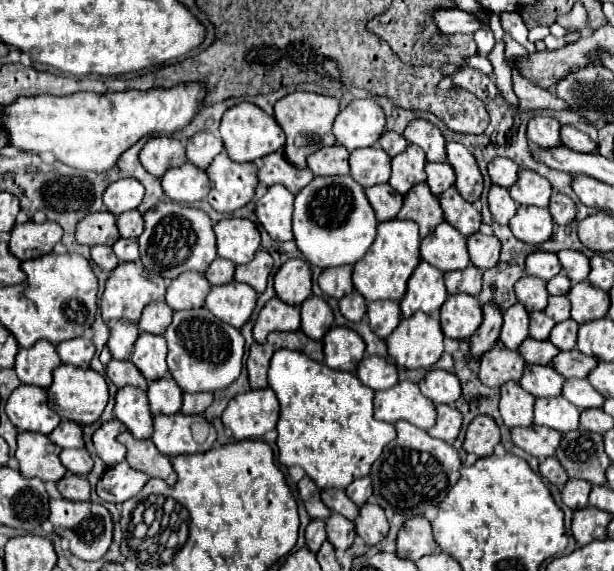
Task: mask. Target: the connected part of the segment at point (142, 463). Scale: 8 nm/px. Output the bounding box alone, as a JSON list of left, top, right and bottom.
[120,432,176,486]

